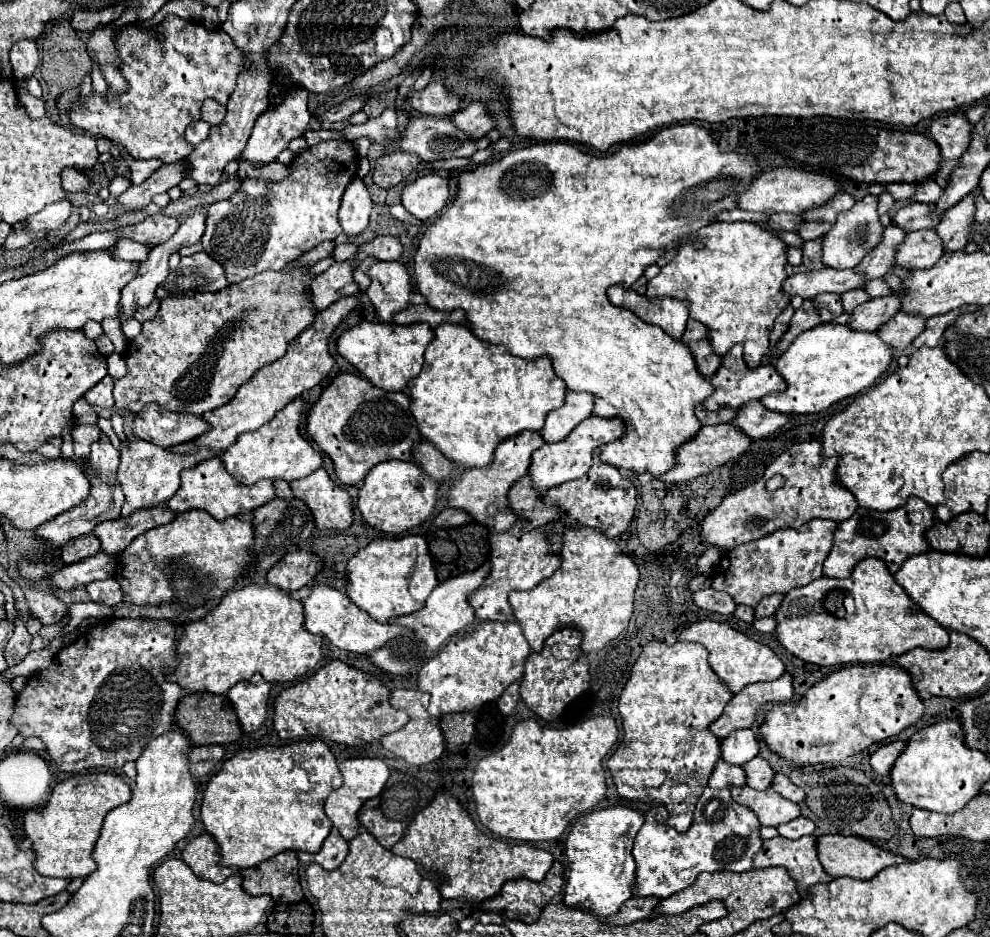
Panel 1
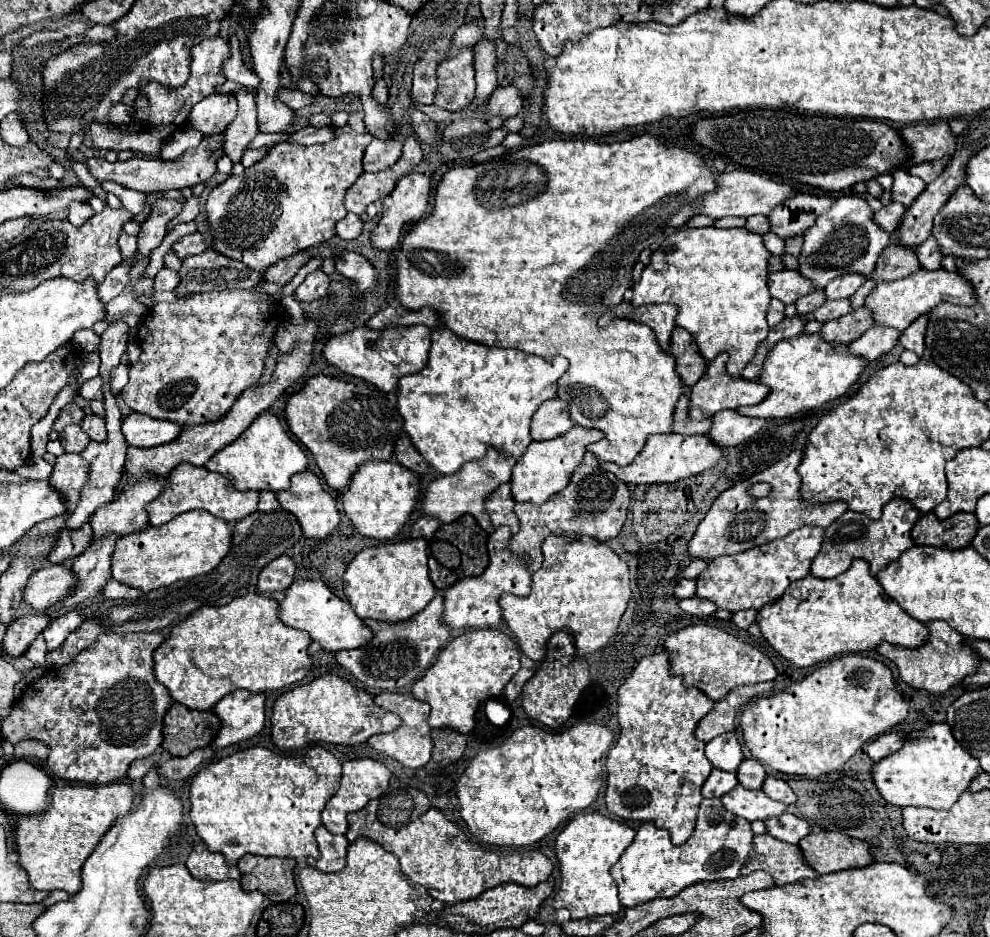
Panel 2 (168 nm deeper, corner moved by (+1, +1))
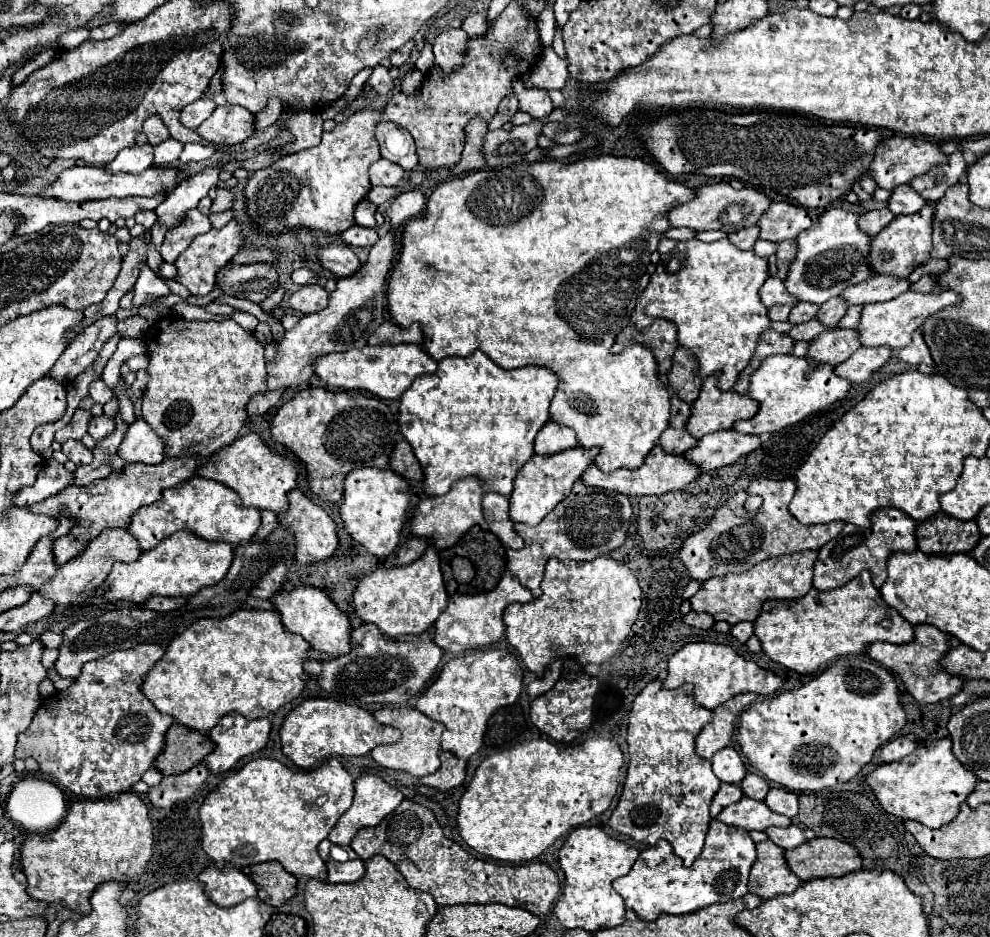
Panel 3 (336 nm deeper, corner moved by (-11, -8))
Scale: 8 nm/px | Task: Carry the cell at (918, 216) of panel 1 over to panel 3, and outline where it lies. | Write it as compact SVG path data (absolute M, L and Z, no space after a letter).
M884 207L884 209L874 209L868 213L862 213L858 219L858 225L866 235L876 237L892 219L894 219L894 213L890 213L890 209Z

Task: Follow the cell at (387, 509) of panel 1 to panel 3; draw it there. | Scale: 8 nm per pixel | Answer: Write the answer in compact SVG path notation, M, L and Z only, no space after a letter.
M360 467L346 475L344 497L340 503L340 519L348 535L356 543L364 545L368 553L376 557L386 557L396 549L400 541L400 531L404 527L408 505L410 487L402 477L398 477L398 473L394 473L392 469Z

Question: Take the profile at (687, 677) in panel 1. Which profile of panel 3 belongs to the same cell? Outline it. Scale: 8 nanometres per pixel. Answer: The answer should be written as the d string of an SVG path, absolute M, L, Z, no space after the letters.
M650 681L634 699L634 705L628 717L628 747L630 747L628 777L624 783L624 793L616 809L612 811L612 817L608 819L608 825L614 831L628 835L634 841L644 843L648 847L654 847L660 839L668 841L672 845L674 855L678 855L686 867L694 863L694 859L700 855L704 847L704 837L712 821L710 803L720 787L720 781L714 775L710 761L698 757L694 751L694 739L710 719L712 719L712 711L694 703L690 685L684 685L674 691L666 691L662 689L660 681Z

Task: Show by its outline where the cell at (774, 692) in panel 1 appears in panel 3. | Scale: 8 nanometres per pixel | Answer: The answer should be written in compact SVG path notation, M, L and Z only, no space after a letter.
M742 693L714 709L712 721L696 737L696 753L710 759L718 749L728 747L736 719L748 705L752 705L752 701L756 701L754 693Z

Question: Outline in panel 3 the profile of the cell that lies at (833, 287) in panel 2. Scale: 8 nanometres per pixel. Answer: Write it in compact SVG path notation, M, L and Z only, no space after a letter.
M834 297L834 299L826 301L824 305L820 305L818 317L814 317L814 319L818 319L822 325L826 325L826 327L832 329L832 327L836 327L838 321L844 317L846 309L848 309L848 305L846 305L840 297Z

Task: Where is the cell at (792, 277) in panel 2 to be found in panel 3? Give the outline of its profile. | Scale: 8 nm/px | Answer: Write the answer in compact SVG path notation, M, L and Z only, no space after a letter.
M768 277L766 283L762 285L762 289L758 291L760 295L760 301L764 301L766 307L772 307L772 305L794 305L798 303L796 297L792 297L786 287L784 287L784 281L778 279L778 277Z

